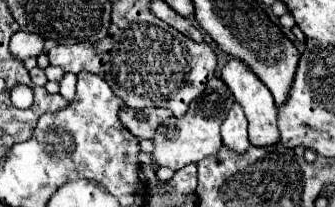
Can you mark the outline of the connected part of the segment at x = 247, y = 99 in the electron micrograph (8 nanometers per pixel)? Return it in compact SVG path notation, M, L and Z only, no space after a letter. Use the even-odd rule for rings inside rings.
M231 57L227 61L227 65L221 71L221 79L227 83L227 87L231 89L231 93L235 95L237 103L243 107L247 121L249 121L249 141L253 145L273 145L277 143L277 105L273 101L271 91L265 87L265 83L249 69L245 67L245 63L237 57Z

